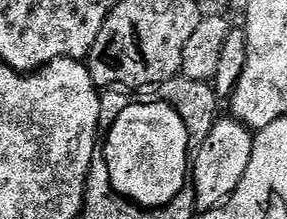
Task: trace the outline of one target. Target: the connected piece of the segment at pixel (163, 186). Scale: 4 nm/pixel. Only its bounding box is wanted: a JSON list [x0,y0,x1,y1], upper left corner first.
[104,103,192,203]

